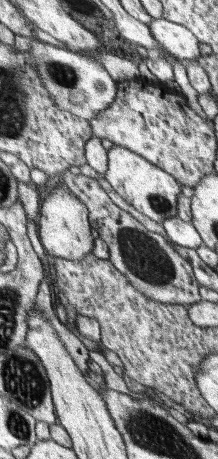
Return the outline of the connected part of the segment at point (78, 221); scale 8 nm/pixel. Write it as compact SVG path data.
M55 186L41 205L38 234L45 251L53 257L82 261L93 253L95 241L92 235L93 225L89 220L89 206L71 190Z

